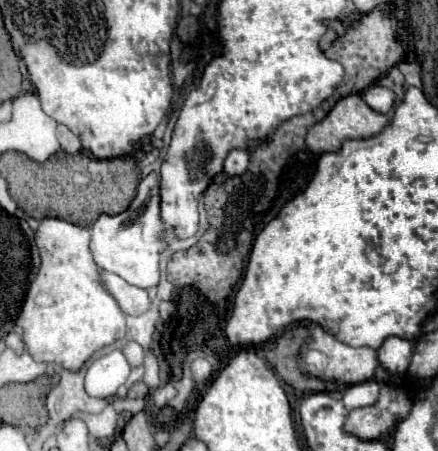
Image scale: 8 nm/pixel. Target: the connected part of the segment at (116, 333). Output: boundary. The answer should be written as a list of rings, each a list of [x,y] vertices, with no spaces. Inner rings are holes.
[[[42,219],[35,233],[42,265],[28,287],[26,301],[16,325],[22,327],[26,351],[42,363],[56,363],[64,369],[78,371],[94,351],[124,339],[126,315],[114,297],[98,281],[98,265],[90,251],[90,233],[86,227],[62,219]]]

